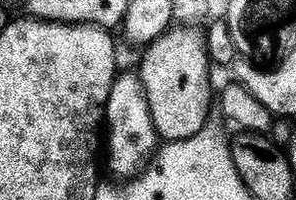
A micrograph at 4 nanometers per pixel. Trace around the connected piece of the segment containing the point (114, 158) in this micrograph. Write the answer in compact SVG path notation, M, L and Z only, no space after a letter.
M122 71L113 80L105 104L105 131L107 130L107 156L109 168L117 178L132 178L139 176L145 165L153 158L159 144L157 131L151 122L147 110L146 96L142 90L140 75Z

